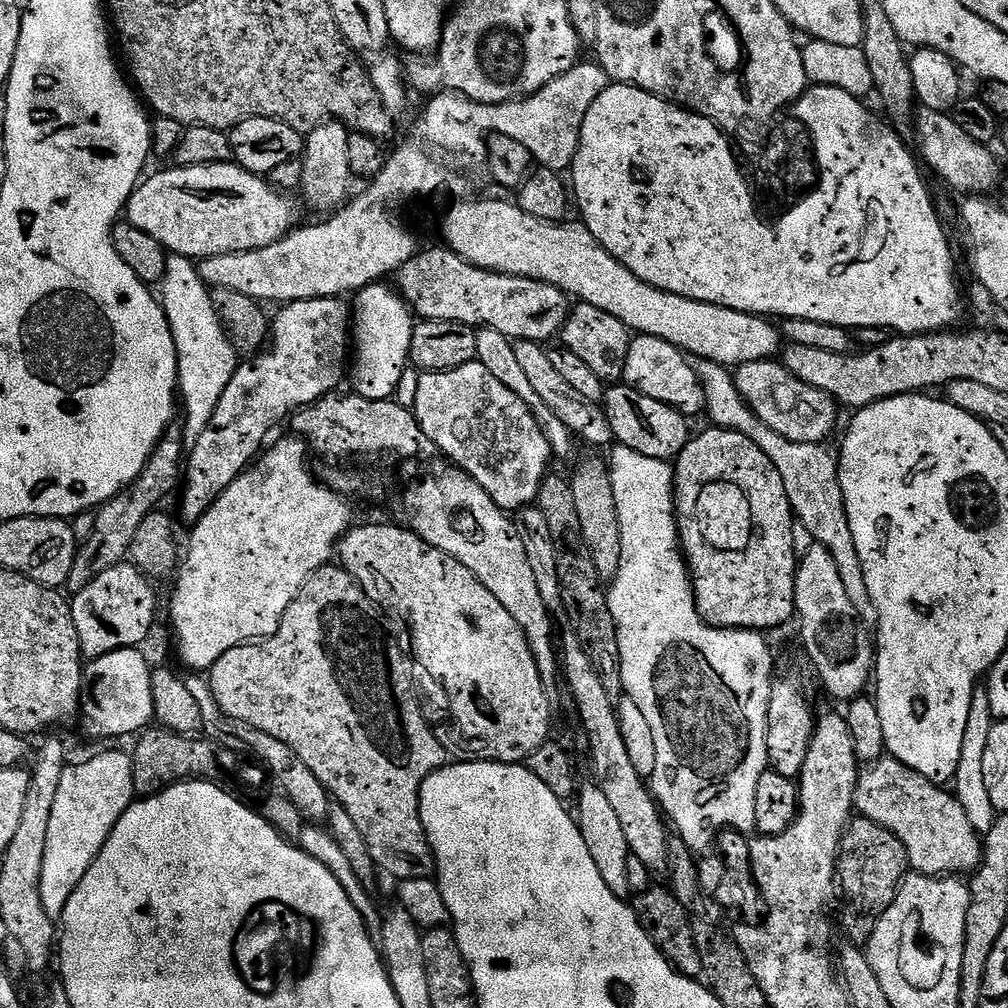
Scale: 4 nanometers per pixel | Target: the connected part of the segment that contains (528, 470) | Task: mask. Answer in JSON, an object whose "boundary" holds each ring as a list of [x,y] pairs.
{"boundary":[[[478,362],[463,364],[449,372],[424,372],[421,380],[416,384],[416,404],[414,411],[418,426],[430,438],[430,442],[436,444],[436,451],[442,457],[449,456],[451,463],[457,468],[461,468],[490,498],[499,508],[504,509],[509,514],[515,514],[522,508],[535,505],[537,503],[540,487],[544,479],[550,475],[548,463],[554,460],[552,447],[542,430],[542,426],[536,421],[536,416],[486,366]]]}

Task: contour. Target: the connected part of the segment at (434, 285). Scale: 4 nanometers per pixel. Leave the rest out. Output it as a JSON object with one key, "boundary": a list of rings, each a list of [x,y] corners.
{"boundary":[[[447,246],[417,251],[410,262],[403,264],[394,274],[394,287],[409,308],[420,320],[449,320],[462,322],[474,329],[493,328],[498,334],[513,342],[534,340],[545,342],[557,335],[568,318],[570,298],[558,286],[550,286],[534,278],[518,278],[510,274],[498,274],[466,262]]]}

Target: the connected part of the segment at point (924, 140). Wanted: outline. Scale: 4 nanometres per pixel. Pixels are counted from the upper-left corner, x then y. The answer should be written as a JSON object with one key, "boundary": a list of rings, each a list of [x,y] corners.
{"boundary":[[[921,107],[914,116],[914,133],[924,154],[923,163],[929,164],[933,172],[941,176],[956,192],[963,194],[988,194],[1000,180],[1000,164],[993,149],[986,144],[974,142],[958,122],[946,112]]]}

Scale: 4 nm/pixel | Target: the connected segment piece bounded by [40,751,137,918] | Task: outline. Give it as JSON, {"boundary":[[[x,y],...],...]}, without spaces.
{"boundary":[[[100,752],[77,768],[65,767],[62,786],[54,802],[54,814],[50,814],[50,834],[46,838],[46,850],[42,858],[40,893],[46,914],[59,918],[70,902],[70,894],[78,890],[78,882],[86,878],[86,870],[98,858],[106,838],[118,826],[118,818],[137,799],[134,786],[132,757],[125,752]]]}

